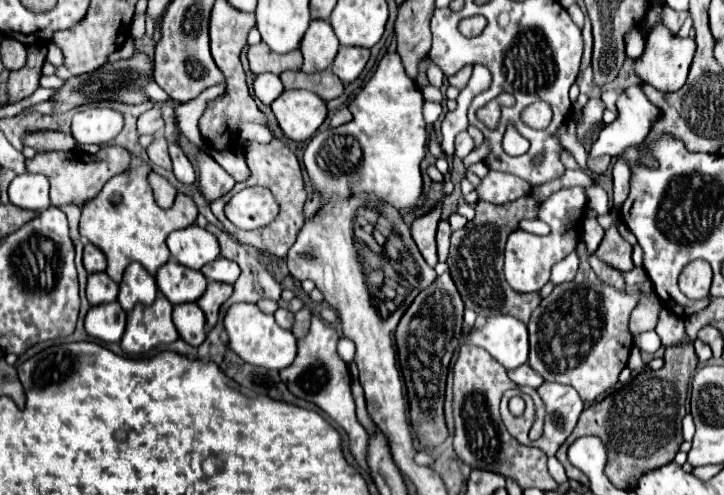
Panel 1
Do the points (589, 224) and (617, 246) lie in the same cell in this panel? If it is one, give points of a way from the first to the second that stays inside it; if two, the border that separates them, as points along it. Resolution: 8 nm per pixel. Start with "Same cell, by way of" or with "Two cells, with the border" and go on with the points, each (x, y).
Two cells, with the border (594, 253), (598, 249), (600, 242), (602, 242), (602, 240), (604, 239), (606, 229)

